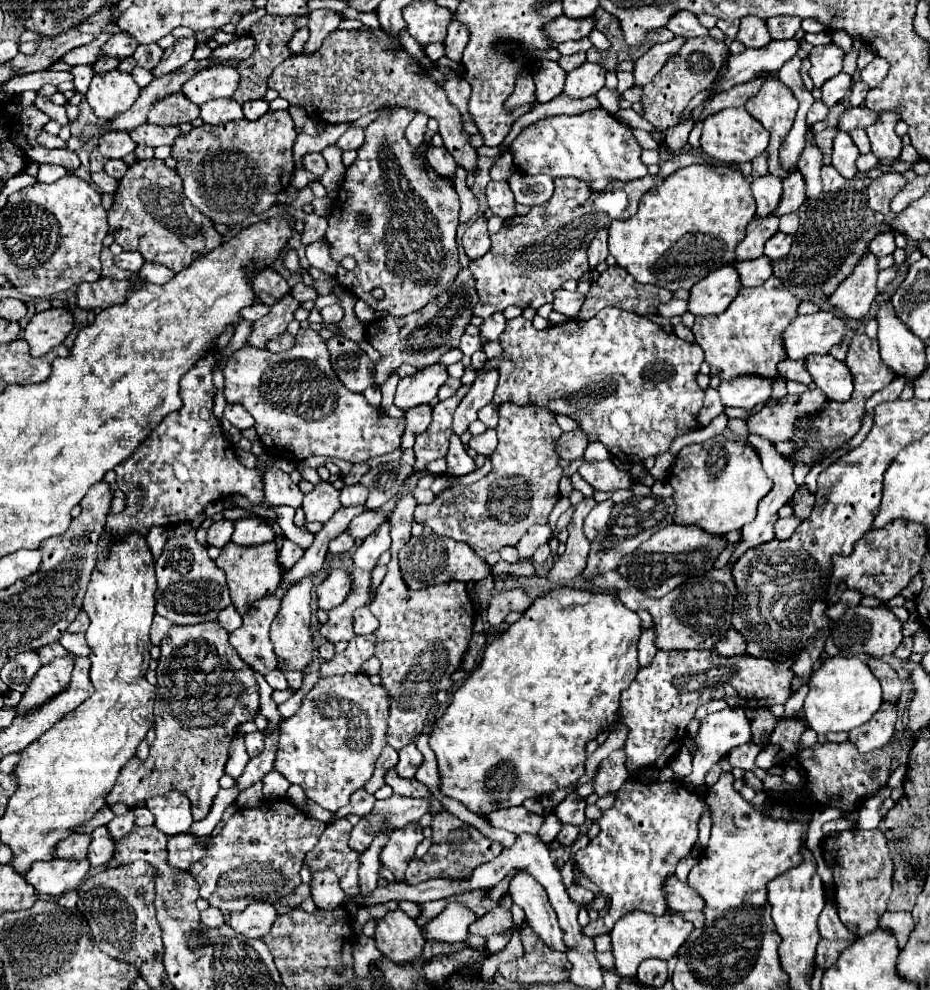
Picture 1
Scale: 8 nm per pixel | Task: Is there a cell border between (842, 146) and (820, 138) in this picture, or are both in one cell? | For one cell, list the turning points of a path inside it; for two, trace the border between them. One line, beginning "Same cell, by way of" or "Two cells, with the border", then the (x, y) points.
Two cells, with the border (831, 165), (833, 141), (837, 136), (838, 130)

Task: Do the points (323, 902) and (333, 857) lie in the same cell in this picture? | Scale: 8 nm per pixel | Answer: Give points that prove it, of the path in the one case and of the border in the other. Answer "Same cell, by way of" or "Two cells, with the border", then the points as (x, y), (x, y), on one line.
Two cells, with the border (312, 873), (324, 870), (333, 871), (333, 873), (337, 875), (338, 880), (340, 881), (341, 889), (343, 889), (346, 896)

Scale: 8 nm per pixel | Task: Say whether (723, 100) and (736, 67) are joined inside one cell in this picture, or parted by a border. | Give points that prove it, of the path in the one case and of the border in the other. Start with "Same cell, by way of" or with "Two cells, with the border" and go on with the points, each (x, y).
Two cells, with the border (710, 101), (715, 95), (728, 91), (729, 89), (732, 89), (735, 85), (750, 83), (755, 79), (763, 77)

